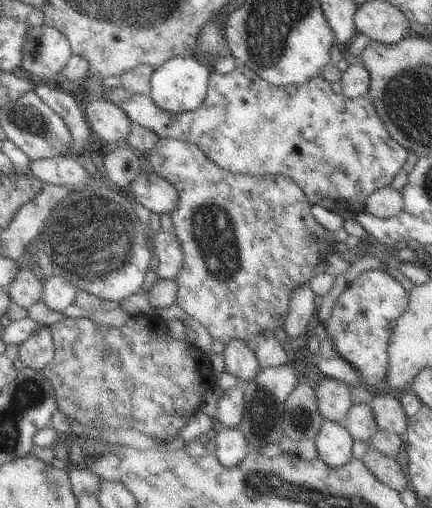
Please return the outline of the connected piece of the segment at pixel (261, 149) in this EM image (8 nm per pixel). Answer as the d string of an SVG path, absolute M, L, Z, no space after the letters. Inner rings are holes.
M237 64L234 71L225 74L213 69L204 103L193 111L183 113L160 109L149 95L130 95L122 88L106 93L102 82L99 78L85 77L84 91L91 99L114 103L131 121L154 131L159 138L192 143L210 161L232 173L292 177L303 189L311 206L320 206L342 216L353 217L365 211L368 197L374 191L392 184L410 152L390 137L368 96L349 99L343 94L337 95L331 84L321 76L310 79L304 85L277 87L262 80L246 65Z

